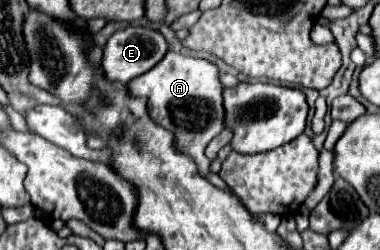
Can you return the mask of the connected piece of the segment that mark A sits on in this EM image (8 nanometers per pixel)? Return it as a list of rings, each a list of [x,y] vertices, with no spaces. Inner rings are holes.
[[[168,52],[158,66],[146,74],[128,82],[132,98],[148,100],[148,116],[162,128],[174,134],[174,146],[178,152],[192,156],[200,174],[214,186],[228,190],[224,180],[210,170],[210,160],[204,156],[206,144],[224,130],[224,108],[222,108],[222,84],[218,80],[218,68],[204,58],[192,58],[178,52]]]

